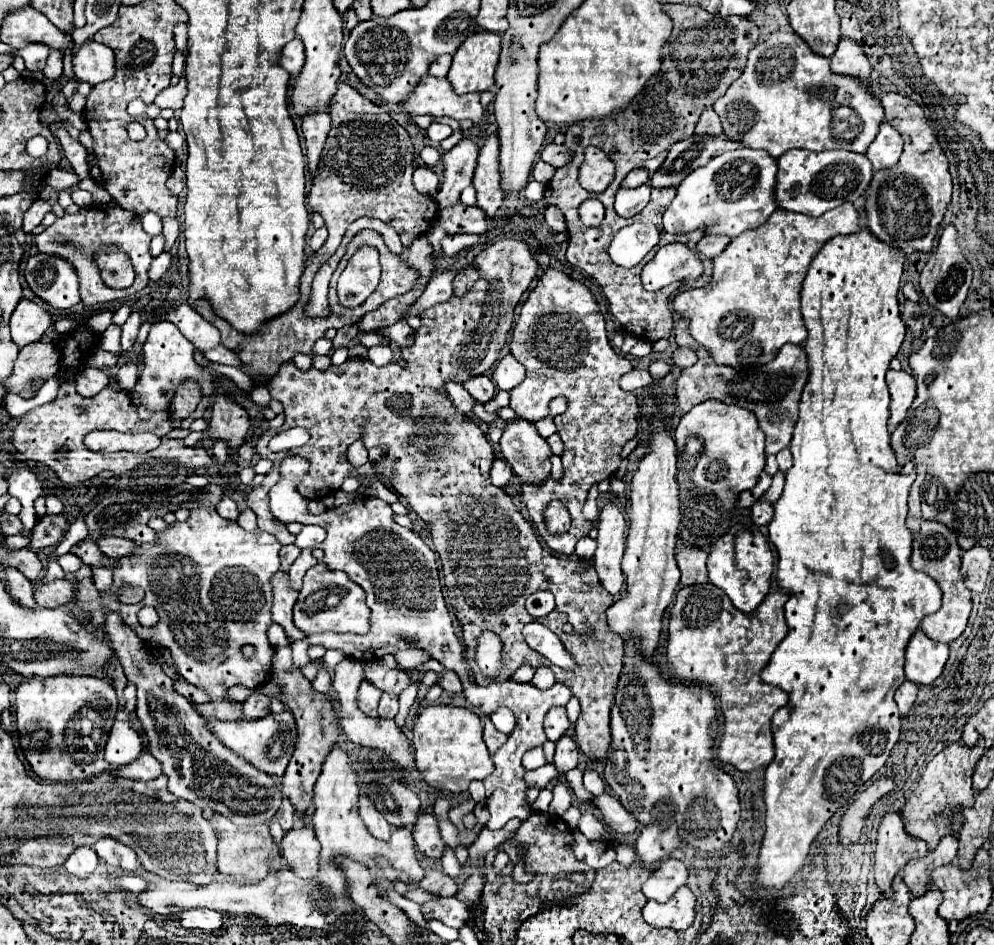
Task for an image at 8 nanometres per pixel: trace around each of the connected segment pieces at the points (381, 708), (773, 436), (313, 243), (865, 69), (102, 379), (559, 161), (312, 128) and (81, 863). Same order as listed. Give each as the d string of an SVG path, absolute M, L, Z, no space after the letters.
M383 693L378 704L378 716L380 718L394 718L398 713L398 696Z
M676 334L676 342L678 342L678 346L690 346L690 348L696 348L696 352L698 352L698 362L692 368L682 370L682 374L676 382L676 402L678 402L678 408L682 412L688 412L690 408L694 408L696 404L706 402L706 400L720 400L724 404L736 404L736 406L742 406L742 408L750 410L758 418L760 428L766 432L766 454L778 454L782 448L786 448L790 444L792 430L794 430L794 424L798 420L800 394L802 394L802 388L808 382L808 356L806 356L806 350L802 346L786 344L772 362L768 362L762 368L750 370L750 376L744 376L744 374L738 374L730 366L718 366L712 360L710 352L704 346L700 346L690 334Z
M320 228L320 230L314 230L314 234L310 236L308 244L310 244L310 248L316 252L316 250L320 250L320 248L322 248L322 244L326 242L326 238L328 238L326 228Z
M840 38L836 52L830 56L830 68L836 74L852 74L860 80L870 80L872 70L862 46L850 38Z
M84 368L76 376L76 392L84 398L92 398L92 394L98 394L102 388L108 386L108 376L100 368Z
M548 144L544 150L542 150L542 160L560 168L560 166L566 166L568 162L572 162L574 158L574 152L566 146L558 146L558 144Z
M310 114L302 120L302 134L306 142L306 158L308 158L308 170L312 178L318 172L320 164L320 152L324 148L324 142L330 132L330 116L328 114Z
M80 846L80 850L76 850L66 862L64 862L64 870L72 876L78 876L78 878L88 878L96 866L98 866L98 858L96 858L96 852L92 848L86 848L86 846Z

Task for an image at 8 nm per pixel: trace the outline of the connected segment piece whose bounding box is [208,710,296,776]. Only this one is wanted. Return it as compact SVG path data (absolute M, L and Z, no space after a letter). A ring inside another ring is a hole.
M282 712L282 714L268 714L262 720L244 720L244 722L208 722L208 728L224 746L228 746L232 752L238 756L246 758L252 766L258 770L264 770L270 776L282 776L294 744L296 744L296 722L292 718L292 712Z

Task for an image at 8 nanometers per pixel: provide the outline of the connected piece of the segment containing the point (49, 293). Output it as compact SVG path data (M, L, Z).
M34 254L28 258L22 274L30 290L56 310L70 310L80 302L76 272L62 258Z

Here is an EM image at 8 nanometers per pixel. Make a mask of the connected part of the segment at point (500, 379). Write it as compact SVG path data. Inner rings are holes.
M506 354L494 368L494 374L492 374L492 380L494 384L498 386L498 390L506 390L510 392L512 388L516 388L522 380L524 380L524 366L512 356L512 354Z

